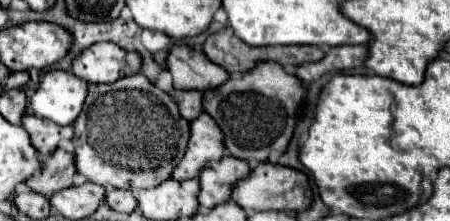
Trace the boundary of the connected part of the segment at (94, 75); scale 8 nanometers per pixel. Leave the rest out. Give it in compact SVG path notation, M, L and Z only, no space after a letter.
M92 44L72 60L70 72L86 82L114 82L122 76L136 74L140 60L136 52L126 52L116 44Z

